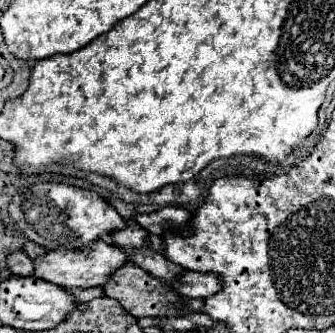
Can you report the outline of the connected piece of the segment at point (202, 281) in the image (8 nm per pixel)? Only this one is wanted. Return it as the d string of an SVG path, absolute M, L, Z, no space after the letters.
M186 271L182 273L172 287L184 297L210 297L222 289L222 281L216 273L200 273L200 271Z

